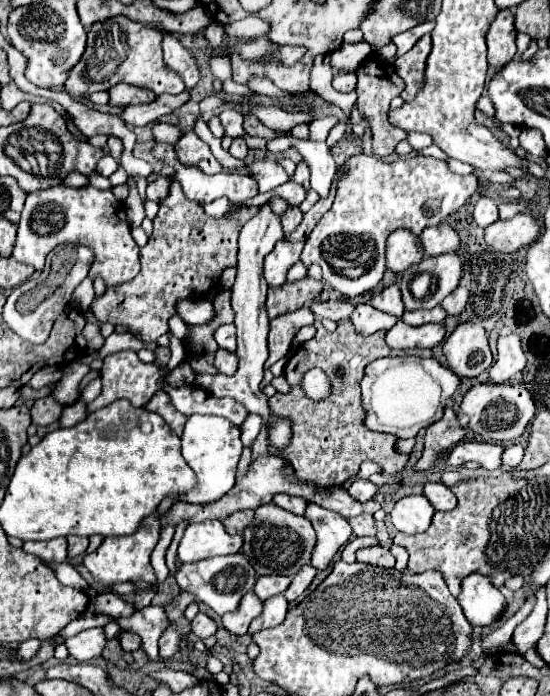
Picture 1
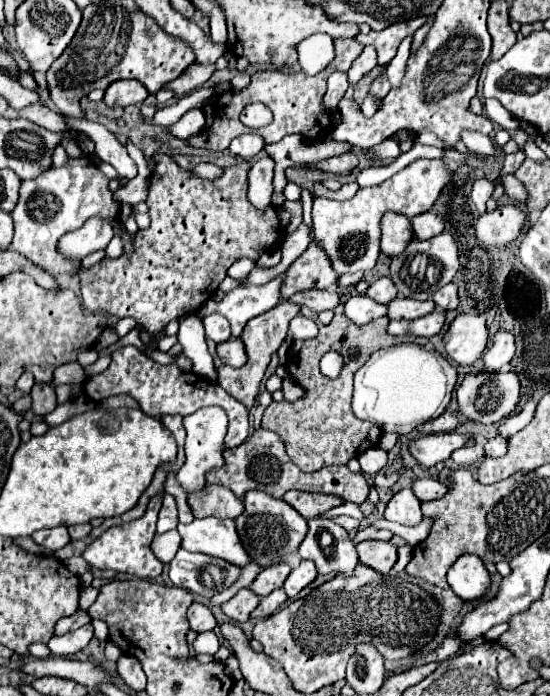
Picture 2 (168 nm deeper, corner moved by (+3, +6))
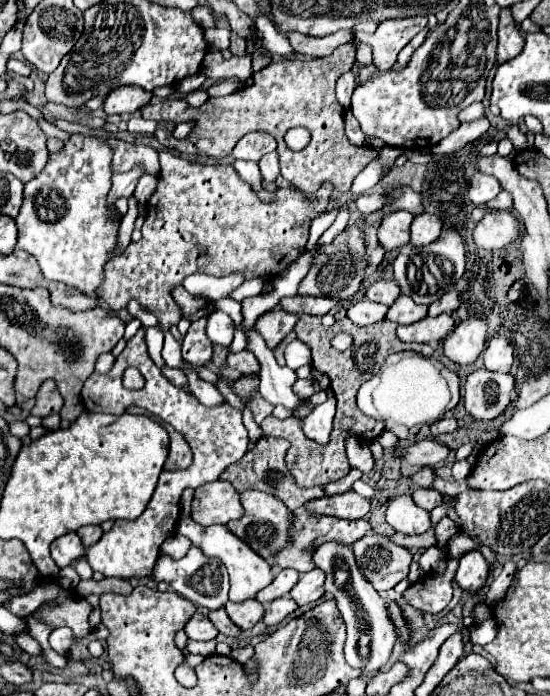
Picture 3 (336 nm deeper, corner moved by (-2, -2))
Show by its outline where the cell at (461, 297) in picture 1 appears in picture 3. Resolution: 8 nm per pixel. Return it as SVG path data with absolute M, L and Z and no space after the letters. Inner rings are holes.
M449 291L439 301L429 305L429 315L437 317L441 313L453 313L453 311L457 311L457 307L459 307L459 293L457 291Z

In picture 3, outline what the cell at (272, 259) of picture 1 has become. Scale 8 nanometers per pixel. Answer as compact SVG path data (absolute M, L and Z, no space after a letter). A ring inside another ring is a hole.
M189 275L183 281L183 287L197 297L205 297L207 301L217 301L221 297L227 297L233 289L237 289L243 283L241 275L227 275L227 277L213 277L213 275Z

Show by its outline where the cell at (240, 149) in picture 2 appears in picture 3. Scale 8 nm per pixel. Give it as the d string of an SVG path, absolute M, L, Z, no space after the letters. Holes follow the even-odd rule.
M255 131L255 133L247 133L233 149L233 157L235 159L245 159L245 161L259 161L265 153L271 153L275 151L277 143L275 139L269 135L269 133L261 133L261 131Z

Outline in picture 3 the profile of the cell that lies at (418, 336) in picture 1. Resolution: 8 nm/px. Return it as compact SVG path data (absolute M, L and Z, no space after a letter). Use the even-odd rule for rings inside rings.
M449 313L437 317L425 317L411 325L399 325L397 337L401 341L415 341L415 343L437 343L447 337L453 329L453 317Z

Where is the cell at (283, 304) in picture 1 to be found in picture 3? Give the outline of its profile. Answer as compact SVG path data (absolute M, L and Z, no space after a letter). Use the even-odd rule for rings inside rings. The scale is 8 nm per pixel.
M345 227L333 243L323 245L315 253L315 261L307 277L299 283L299 295L315 295L315 297L331 297L331 299L349 299L359 291L359 285L365 277L365 269L369 263L369 253L365 245L365 233L361 227Z

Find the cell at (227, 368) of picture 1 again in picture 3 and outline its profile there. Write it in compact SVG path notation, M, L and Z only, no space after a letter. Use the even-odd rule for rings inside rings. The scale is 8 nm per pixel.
M247 349L245 351L239 351L239 353L229 353L227 365L231 369L237 369L243 375L255 375L255 373L259 373L259 361Z

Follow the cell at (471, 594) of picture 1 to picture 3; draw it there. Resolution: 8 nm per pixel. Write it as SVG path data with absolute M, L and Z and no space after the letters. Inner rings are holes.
M473 549L459 559L455 581L463 591L469 593L475 593L483 587L483 583L487 581L487 561L479 549Z

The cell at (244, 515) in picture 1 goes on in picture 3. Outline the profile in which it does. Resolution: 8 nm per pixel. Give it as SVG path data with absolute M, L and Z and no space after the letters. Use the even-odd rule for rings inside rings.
M211 481L195 489L191 519L199 525L225 525L243 515L239 493L227 481Z

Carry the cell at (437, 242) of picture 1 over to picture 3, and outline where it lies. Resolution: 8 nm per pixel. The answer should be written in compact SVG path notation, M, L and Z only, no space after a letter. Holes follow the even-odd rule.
M421 213L411 223L411 245L421 247L421 245L427 245L427 243L435 241L439 237L441 229L443 229L443 223L437 215Z

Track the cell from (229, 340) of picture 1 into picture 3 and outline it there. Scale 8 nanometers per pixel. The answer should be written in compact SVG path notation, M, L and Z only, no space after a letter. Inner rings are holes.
M215 309L215 311L211 311L209 317L207 317L207 327L205 327L205 331L207 331L207 337L209 337L215 345L229 347L231 341L233 341L233 331L235 331L235 327L233 327L233 321L231 321L231 317L229 317L227 313Z

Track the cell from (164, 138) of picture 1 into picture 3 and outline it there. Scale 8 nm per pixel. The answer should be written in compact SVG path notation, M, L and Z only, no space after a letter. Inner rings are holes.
M345 43L341 47L337 47L329 57L315 57L315 59L281 59L271 63L269 67L265 67L259 73L253 73L253 85L245 87L237 93L231 93L227 97L209 97L201 107L191 107L185 99L161 99L161 101L153 101L147 103L141 109L141 117L143 119L153 119L157 121L157 129L155 129L155 139L167 147L167 149L175 149L179 153L197 153L197 155L209 155L209 157L229 157L233 147L237 145L237 141L251 131L267 131L269 135L275 137L277 141L277 151L279 151L279 159L281 159L281 175L283 179L287 179L295 189L311 195L319 189L319 185L323 181L331 181L337 193L347 193L351 189L353 179L371 163L375 161L375 157L379 155L379 151L375 147L357 147L351 145L347 135L345 135L345 123L343 123L343 107L339 105L339 101L335 99L335 81L345 73L351 71L355 61L355 43ZM165 123L195 123L193 131L185 137L185 139L175 139L173 133L169 129L165 129ZM291 127L307 127L311 133L311 143L299 151L293 153L289 151L289 147L285 145L283 137Z

